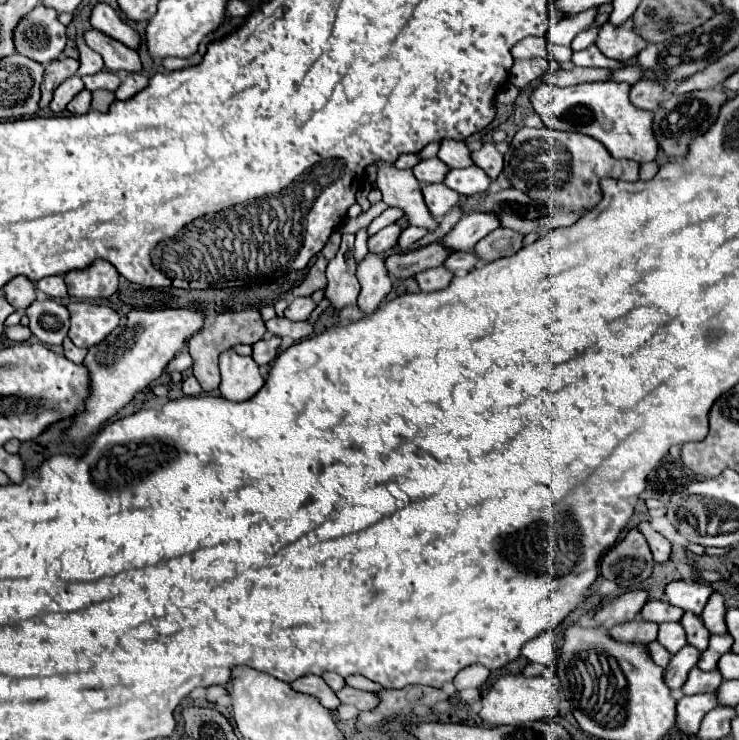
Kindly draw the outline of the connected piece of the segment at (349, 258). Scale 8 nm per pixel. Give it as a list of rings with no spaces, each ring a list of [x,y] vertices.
[[[343,234],[341,248],[337,256],[327,266],[327,288],[325,298],[331,300],[335,310],[341,310],[347,304],[355,304],[359,296],[359,282],[355,278],[355,258],[353,258],[355,234]]]

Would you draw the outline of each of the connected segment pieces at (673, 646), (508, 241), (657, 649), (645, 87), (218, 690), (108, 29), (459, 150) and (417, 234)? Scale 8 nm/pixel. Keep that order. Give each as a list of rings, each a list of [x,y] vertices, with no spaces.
[[[663,622],[659,624],[659,636],[657,640],[671,652],[675,654],[677,650],[681,650],[687,644],[685,638],[685,630],[681,626],[681,622]]]
[[[497,228],[479,240],[475,252],[483,262],[493,262],[497,258],[513,256],[515,252],[521,250],[521,246],[523,246],[523,234],[511,228]]]
[[[651,642],[651,644],[647,644],[647,650],[649,650],[649,654],[651,654],[651,658],[653,658],[653,662],[655,664],[659,664],[661,668],[665,668],[667,666],[667,662],[671,660],[671,654],[659,644],[659,642]]]
[[[639,80],[631,86],[631,102],[637,108],[655,112],[665,100],[665,86],[661,80]]]
[[[209,686],[207,688],[207,700],[213,702],[213,704],[229,704],[229,696],[225,692],[223,686]]]
[[[97,4],[91,14],[91,26],[95,30],[101,30],[103,34],[111,36],[113,40],[125,44],[127,48],[139,50],[141,46],[141,36],[135,28],[131,28],[111,6],[107,4]]]
[[[443,140],[441,150],[437,154],[449,168],[467,168],[473,164],[471,160],[471,152],[467,148],[465,142],[457,142],[457,140]]]
[[[419,226],[405,228],[403,234],[401,234],[401,240],[399,240],[399,248],[401,250],[407,250],[411,244],[415,244],[417,240],[421,240],[425,234],[427,234],[427,230],[425,228],[419,228]]]

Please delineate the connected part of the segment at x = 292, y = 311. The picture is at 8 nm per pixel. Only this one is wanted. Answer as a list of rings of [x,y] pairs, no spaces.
[[[295,298],[295,300],[287,306],[285,316],[287,316],[289,320],[307,320],[315,308],[317,308],[317,304],[315,304],[311,298]]]

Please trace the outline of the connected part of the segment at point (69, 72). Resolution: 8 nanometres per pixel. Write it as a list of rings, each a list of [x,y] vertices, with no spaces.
[[[59,58],[59,60],[53,60],[45,66],[45,76],[43,76],[43,86],[41,86],[41,100],[39,100],[39,108],[47,108],[47,104],[51,102],[53,98],[53,92],[55,88],[71,78],[79,68],[79,62],[73,60],[73,58]]]

